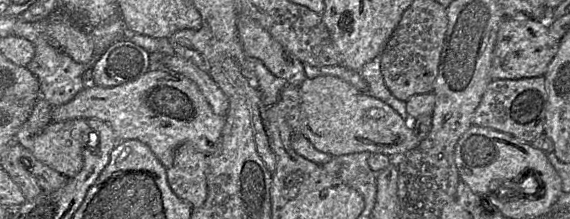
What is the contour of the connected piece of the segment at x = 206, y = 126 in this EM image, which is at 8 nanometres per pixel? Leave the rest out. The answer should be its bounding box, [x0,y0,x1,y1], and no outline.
[51,70,225,169]

